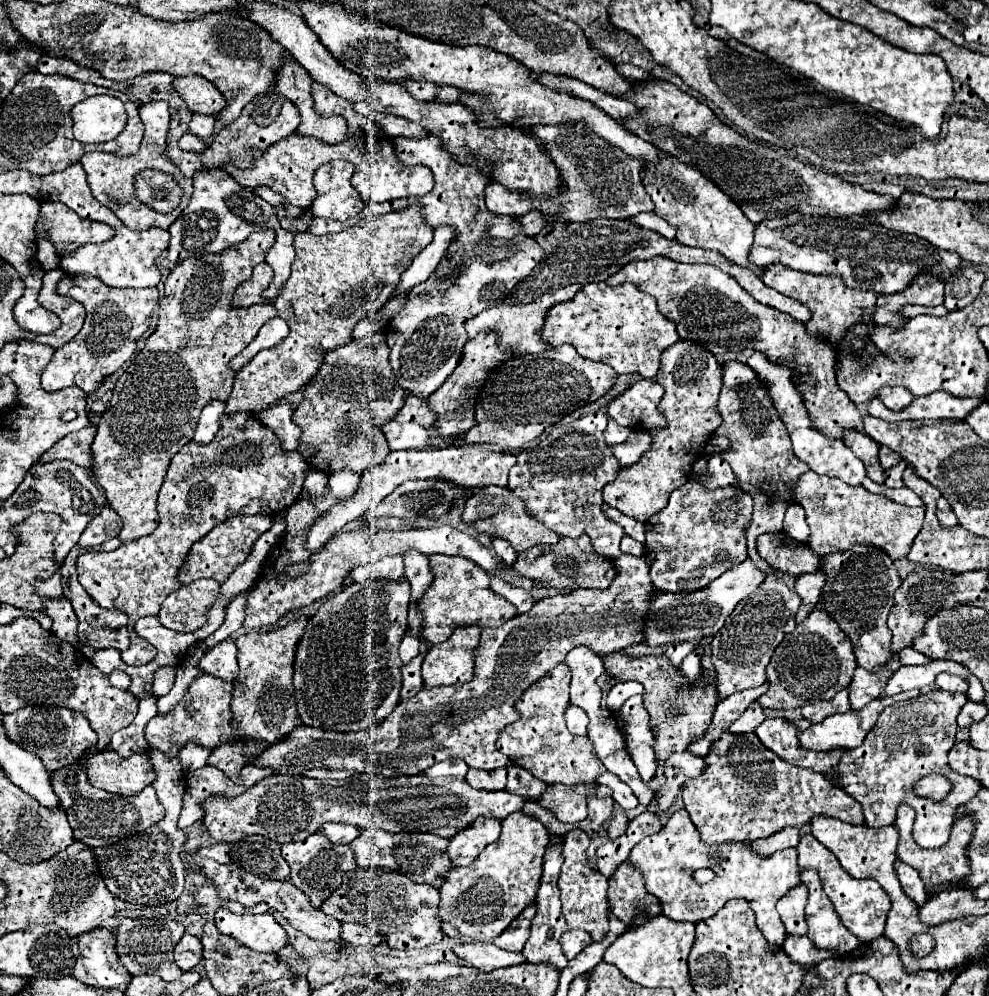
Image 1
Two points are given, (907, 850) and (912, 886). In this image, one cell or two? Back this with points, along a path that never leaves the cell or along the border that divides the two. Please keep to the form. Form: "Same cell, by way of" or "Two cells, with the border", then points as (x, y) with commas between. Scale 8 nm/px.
Two cells, with the border (897, 858), (900, 859), (900, 861), (903, 861), (904, 863), (910, 865), (910, 867), (913, 867), (920, 874), (926, 893), (929, 896)

